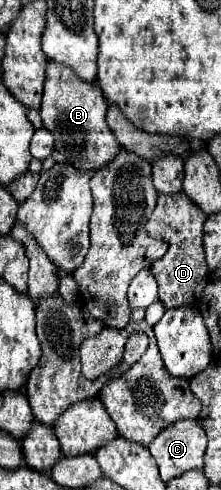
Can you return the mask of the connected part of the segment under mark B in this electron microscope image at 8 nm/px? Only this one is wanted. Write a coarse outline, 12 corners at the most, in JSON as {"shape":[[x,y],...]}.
{"shape":[[48,61],[40,115],[82,173],[122,149],[100,87]]}

